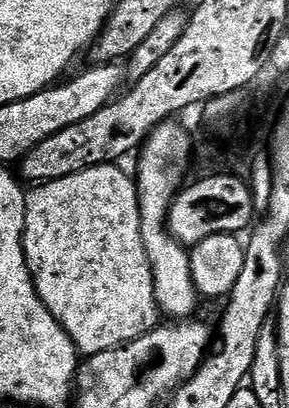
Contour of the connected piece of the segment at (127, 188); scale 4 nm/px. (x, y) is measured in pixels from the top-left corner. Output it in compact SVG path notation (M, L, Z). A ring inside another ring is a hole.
M116 163L100 164L97 167L89 167L80 171L79 174L68 175L67 178L55 178L46 184L39 184L30 187L25 193L25 233L23 234L23 246L25 247L25 257L29 273L33 279L35 290L51 310L51 314L67 330L71 342L77 347L78 353L82 357L88 358L95 354L103 354L103 350L112 348L122 348L125 344L131 344L134 340L145 335L146 332L153 331L158 327L163 313L157 307L155 296L155 282L151 274L151 262L147 258L147 250L143 246L143 234L141 233L141 215L139 214L139 185L134 177L120 169Z

